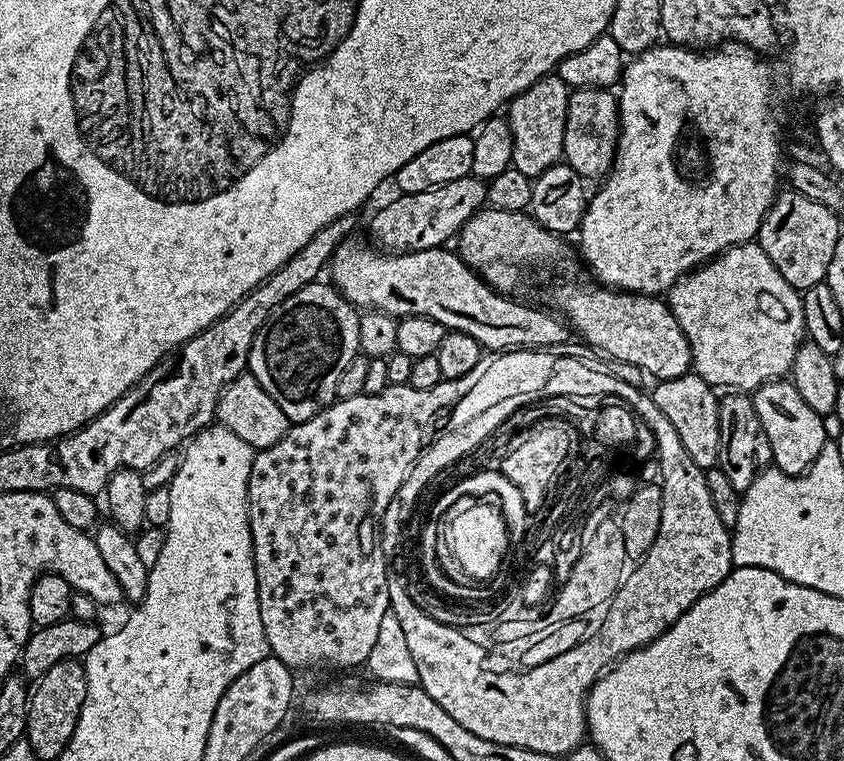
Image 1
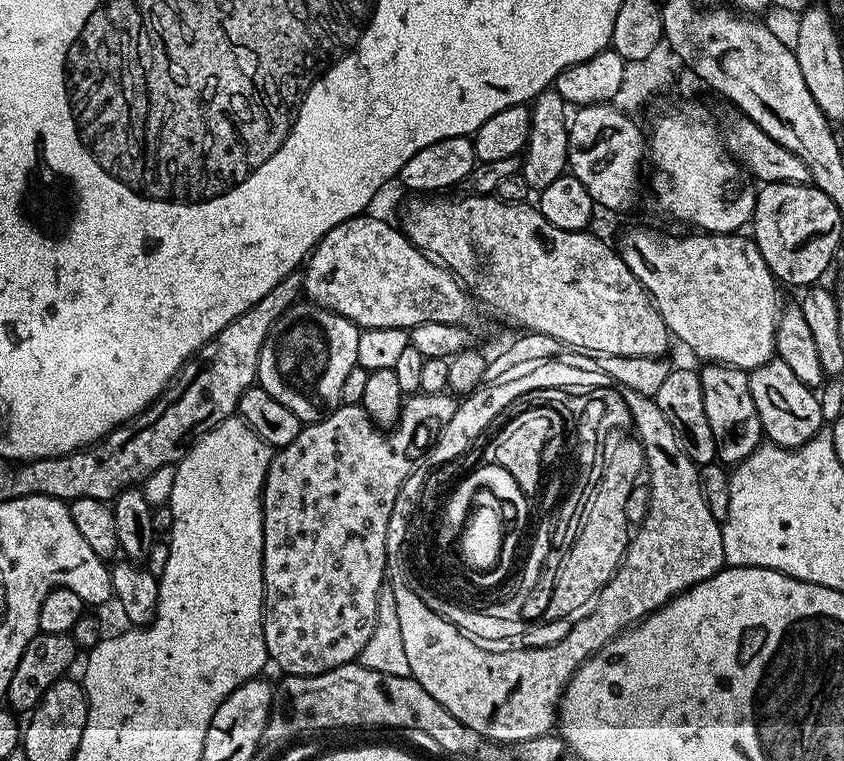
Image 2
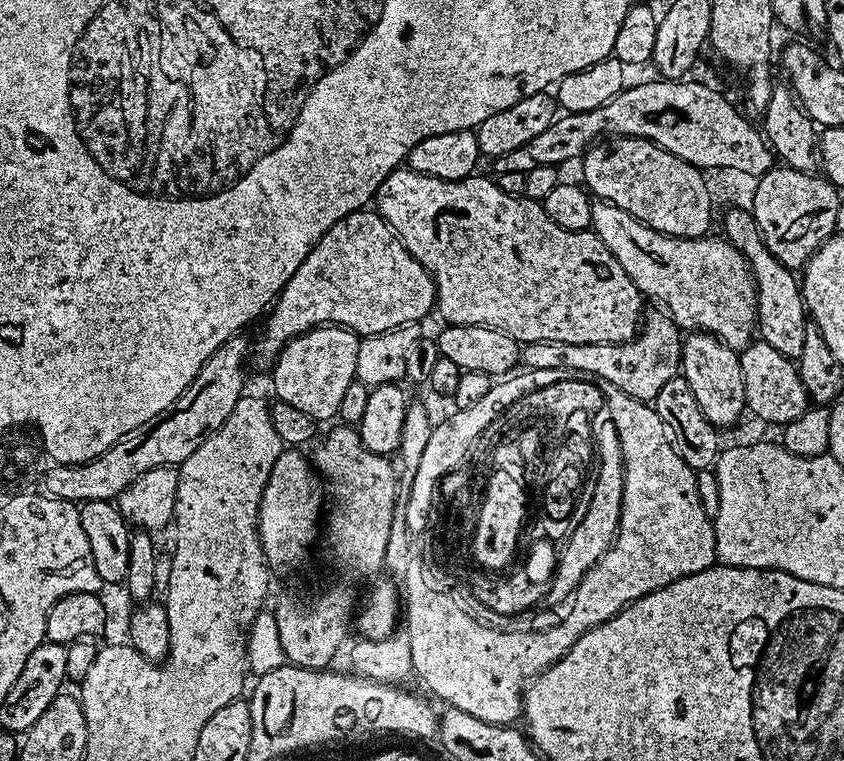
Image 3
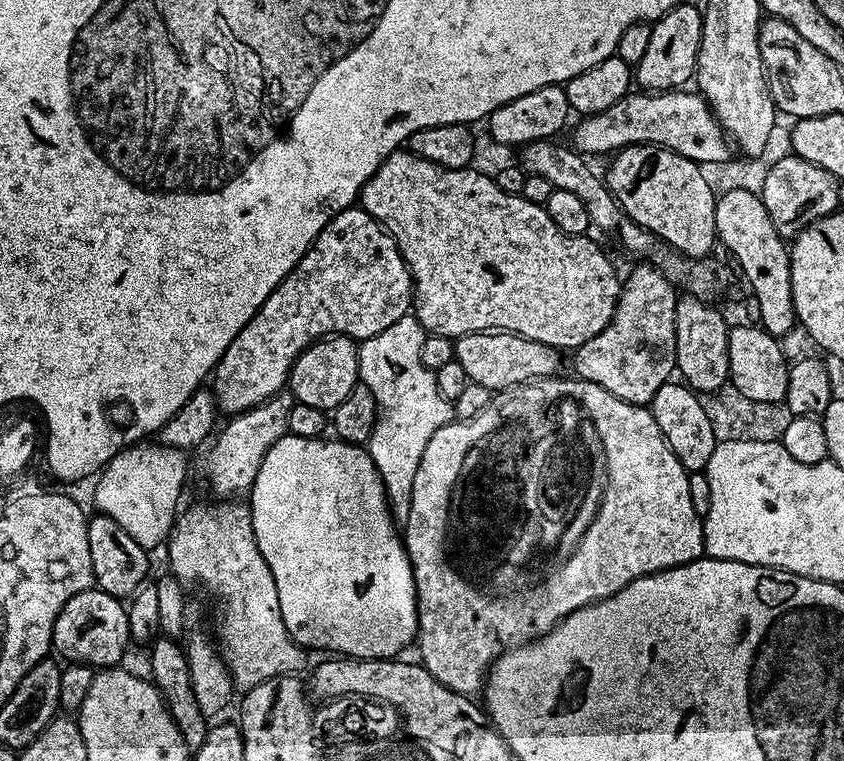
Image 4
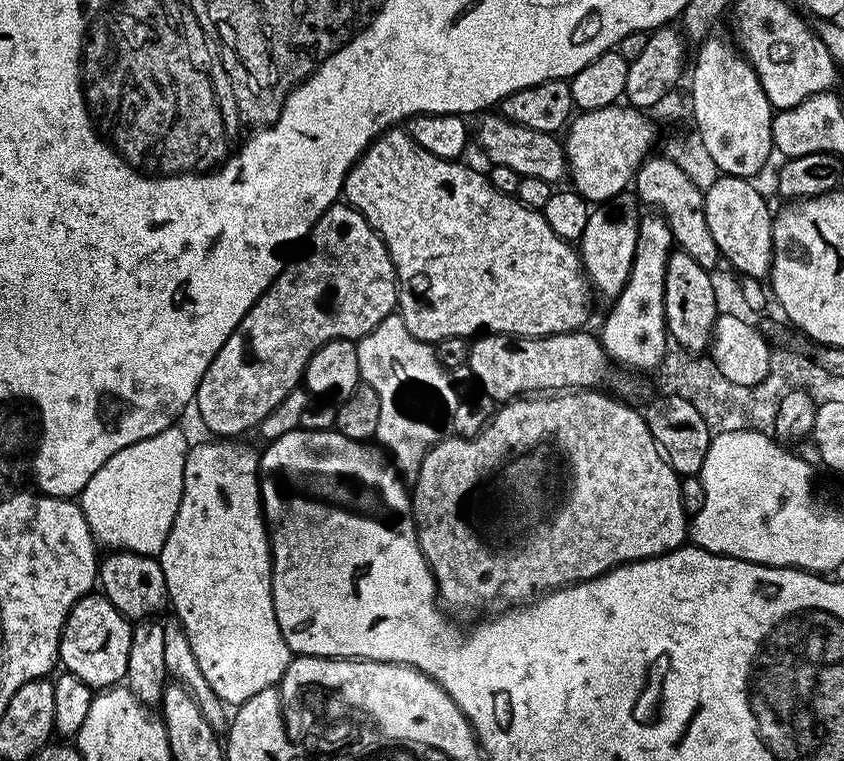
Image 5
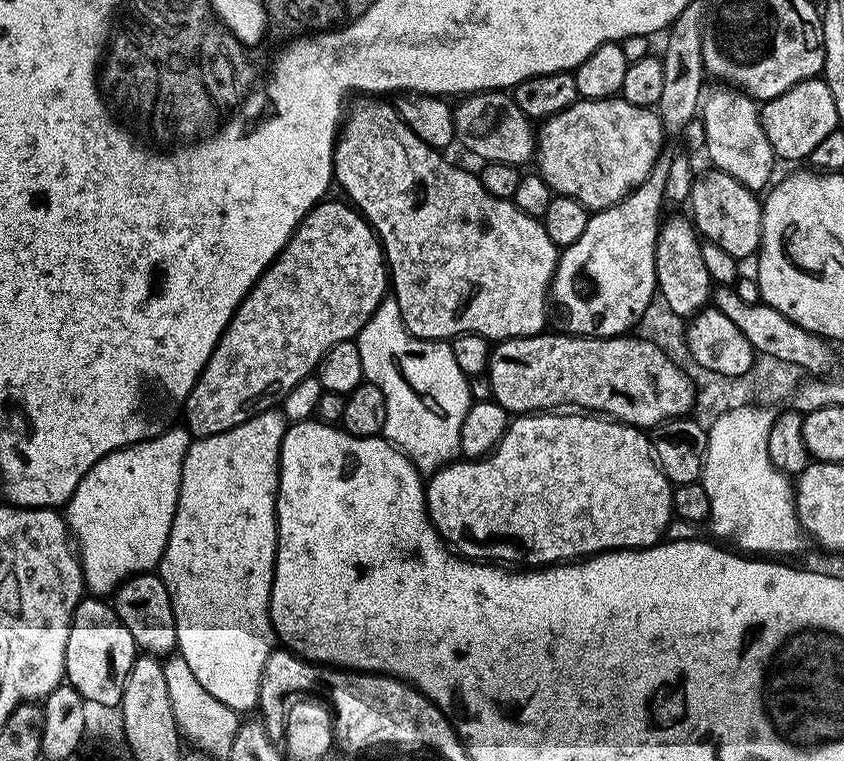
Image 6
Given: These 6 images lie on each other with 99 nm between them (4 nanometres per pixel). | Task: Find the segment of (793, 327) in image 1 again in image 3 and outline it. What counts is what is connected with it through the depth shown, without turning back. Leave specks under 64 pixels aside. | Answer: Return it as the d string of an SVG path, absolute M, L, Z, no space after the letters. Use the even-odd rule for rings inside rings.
M593 199L592 227L596 237L618 258L618 266L630 274L630 282L638 286L641 297L649 301L657 300L659 307L682 330L708 332L717 336L731 348L742 350L753 339L756 323L756 284L752 281L752 272L748 268L746 258L727 238L712 240L701 238L687 240L677 236L667 236L626 214L626 210L618 210L609 200Z

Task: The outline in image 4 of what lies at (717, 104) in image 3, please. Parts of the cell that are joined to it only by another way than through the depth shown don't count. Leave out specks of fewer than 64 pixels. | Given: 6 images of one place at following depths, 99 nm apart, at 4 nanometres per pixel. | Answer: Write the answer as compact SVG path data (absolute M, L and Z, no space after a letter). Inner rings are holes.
M633 91L622 97L610 110L602 110L596 116L583 117L572 132L571 147L585 158L615 154L631 144L656 144L669 148L682 158L690 158L695 164L726 162L734 156L734 145L724 133L704 97L695 91L671 92Z

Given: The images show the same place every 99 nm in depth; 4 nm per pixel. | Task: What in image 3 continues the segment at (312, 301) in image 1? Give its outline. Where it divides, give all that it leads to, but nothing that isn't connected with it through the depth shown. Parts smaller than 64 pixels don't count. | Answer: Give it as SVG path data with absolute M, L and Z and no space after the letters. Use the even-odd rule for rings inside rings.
M339 326L312 328L295 336L270 369L275 399L302 410L302 414L317 422L335 417L342 406L342 397L356 379L360 342L357 333Z

